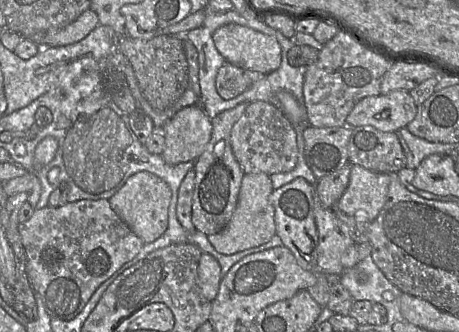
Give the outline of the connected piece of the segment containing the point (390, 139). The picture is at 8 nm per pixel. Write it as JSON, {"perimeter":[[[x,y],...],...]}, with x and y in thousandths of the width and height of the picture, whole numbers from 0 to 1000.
{"perimeter":[[[806,377],[767,386],[758,476],[765,494],[834,521],[865,521],[887,488],[865,401],[832,398]]]}

